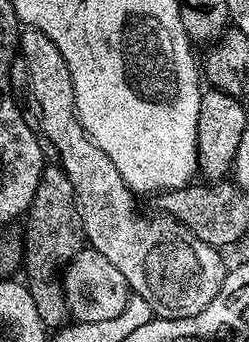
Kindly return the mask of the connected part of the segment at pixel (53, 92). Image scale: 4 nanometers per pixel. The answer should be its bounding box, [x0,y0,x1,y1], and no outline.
[18,28,228,318]

